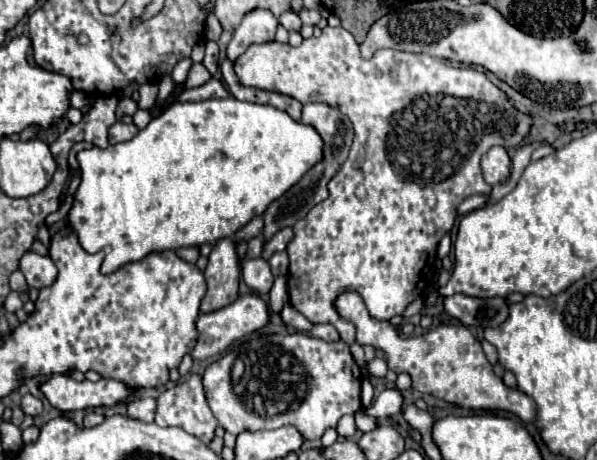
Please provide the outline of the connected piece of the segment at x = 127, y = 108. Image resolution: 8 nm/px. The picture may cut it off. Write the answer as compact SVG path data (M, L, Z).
M122 98L120 102L118 102L118 108L116 108L116 118L120 120L124 114L134 114L138 110L138 104L132 100L132 98Z

